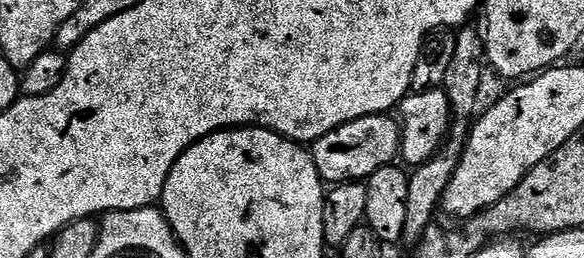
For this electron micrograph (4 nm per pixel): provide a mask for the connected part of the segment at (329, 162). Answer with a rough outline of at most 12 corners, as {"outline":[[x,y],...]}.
{"outline":[[394,116],[329,131],[309,152],[324,182],[363,181],[400,156]]}

